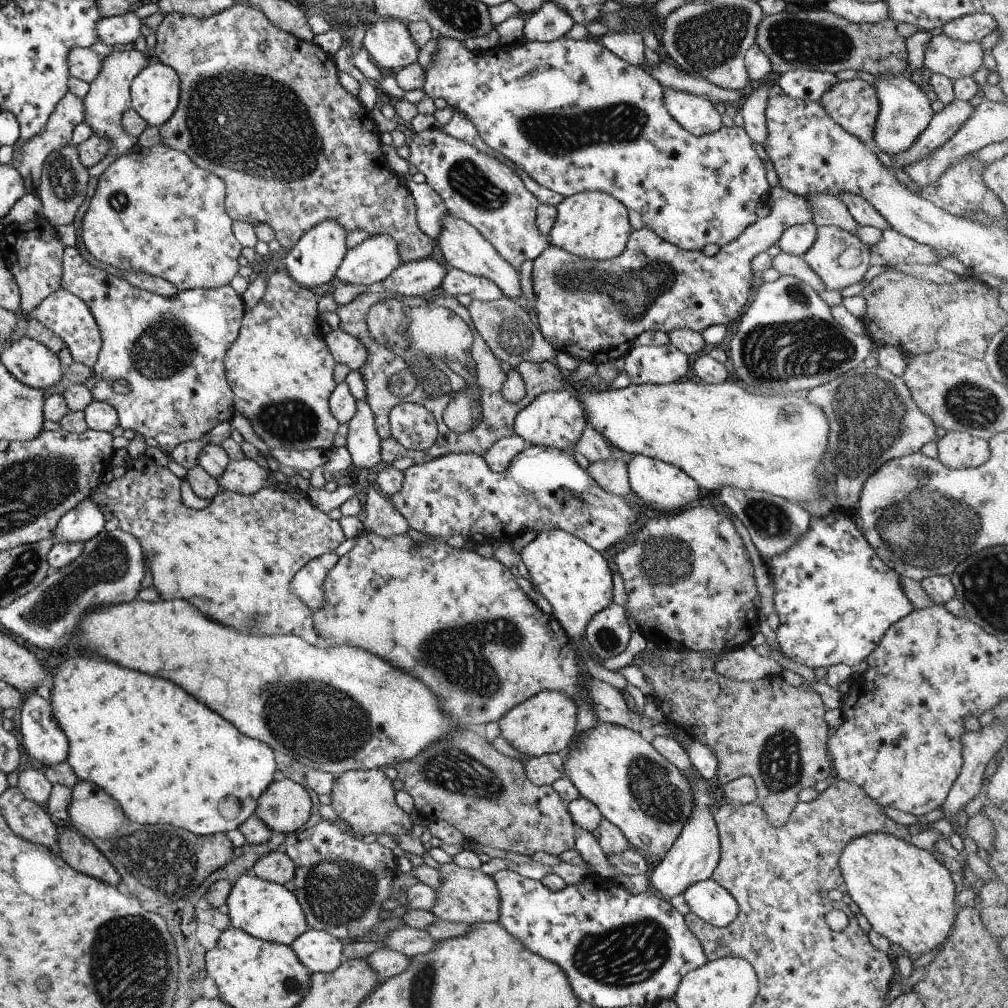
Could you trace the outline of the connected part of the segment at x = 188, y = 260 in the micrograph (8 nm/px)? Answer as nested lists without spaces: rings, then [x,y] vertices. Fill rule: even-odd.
[[[135,145],[127,153],[120,155],[113,160],[96,179],[97,184],[89,200],[89,205],[83,218],[81,218],[81,242],[85,250],[103,264],[109,264],[117,270],[125,270],[125,272],[141,272],[143,274],[159,277],[175,286],[177,291],[186,289],[215,289],[220,286],[227,285],[236,274],[239,264],[237,264],[237,256],[240,255],[242,246],[235,240],[231,232],[232,220],[224,209],[225,185],[215,174],[201,170],[199,166],[195,166],[185,154],[169,148],[168,146],[155,145],[149,148]]]

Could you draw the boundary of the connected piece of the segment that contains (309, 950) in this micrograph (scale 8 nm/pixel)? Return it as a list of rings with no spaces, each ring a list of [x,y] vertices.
[[[307,929],[289,944],[307,974],[333,972],[342,963],[343,945],[328,932]]]

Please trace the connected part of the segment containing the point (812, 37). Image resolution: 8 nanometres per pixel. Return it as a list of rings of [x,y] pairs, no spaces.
[[[800,7],[797,12],[784,10],[763,15],[756,28],[755,43],[769,59],[771,72],[777,75],[803,68],[831,74],[856,70],[879,78],[885,74],[907,74],[905,39],[890,20],[853,24],[820,7],[809,10]]]

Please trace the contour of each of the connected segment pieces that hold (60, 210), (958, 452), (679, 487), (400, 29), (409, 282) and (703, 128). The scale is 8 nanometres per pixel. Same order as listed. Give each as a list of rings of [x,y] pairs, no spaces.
[[[71,142],[61,146],[59,150],[51,152],[41,168],[39,184],[35,190],[35,195],[41,203],[41,212],[50,225],[67,226],[73,222],[77,208],[85,200],[85,190],[89,176],[87,168],[79,162],[77,156],[77,144]]]
[[[957,431],[937,439],[936,449],[939,462],[951,470],[979,466],[990,453],[988,441]]]
[[[634,455],[626,464],[628,484],[631,494],[639,496],[639,500],[649,508],[648,513],[677,513],[700,502],[703,497],[701,489],[694,479],[689,478],[683,470],[654,458],[643,455]]]
[[[392,18],[371,19],[364,30],[362,46],[384,73],[397,72],[415,62],[420,49],[411,40],[406,25]]]
[[[431,256],[418,261],[407,261],[390,272],[376,288],[405,298],[421,297],[441,284],[446,269],[442,262],[435,261]]]
[[[671,88],[662,89],[662,93],[661,102],[669,116],[693,136],[712,133],[722,126],[717,110],[706,97]]]

